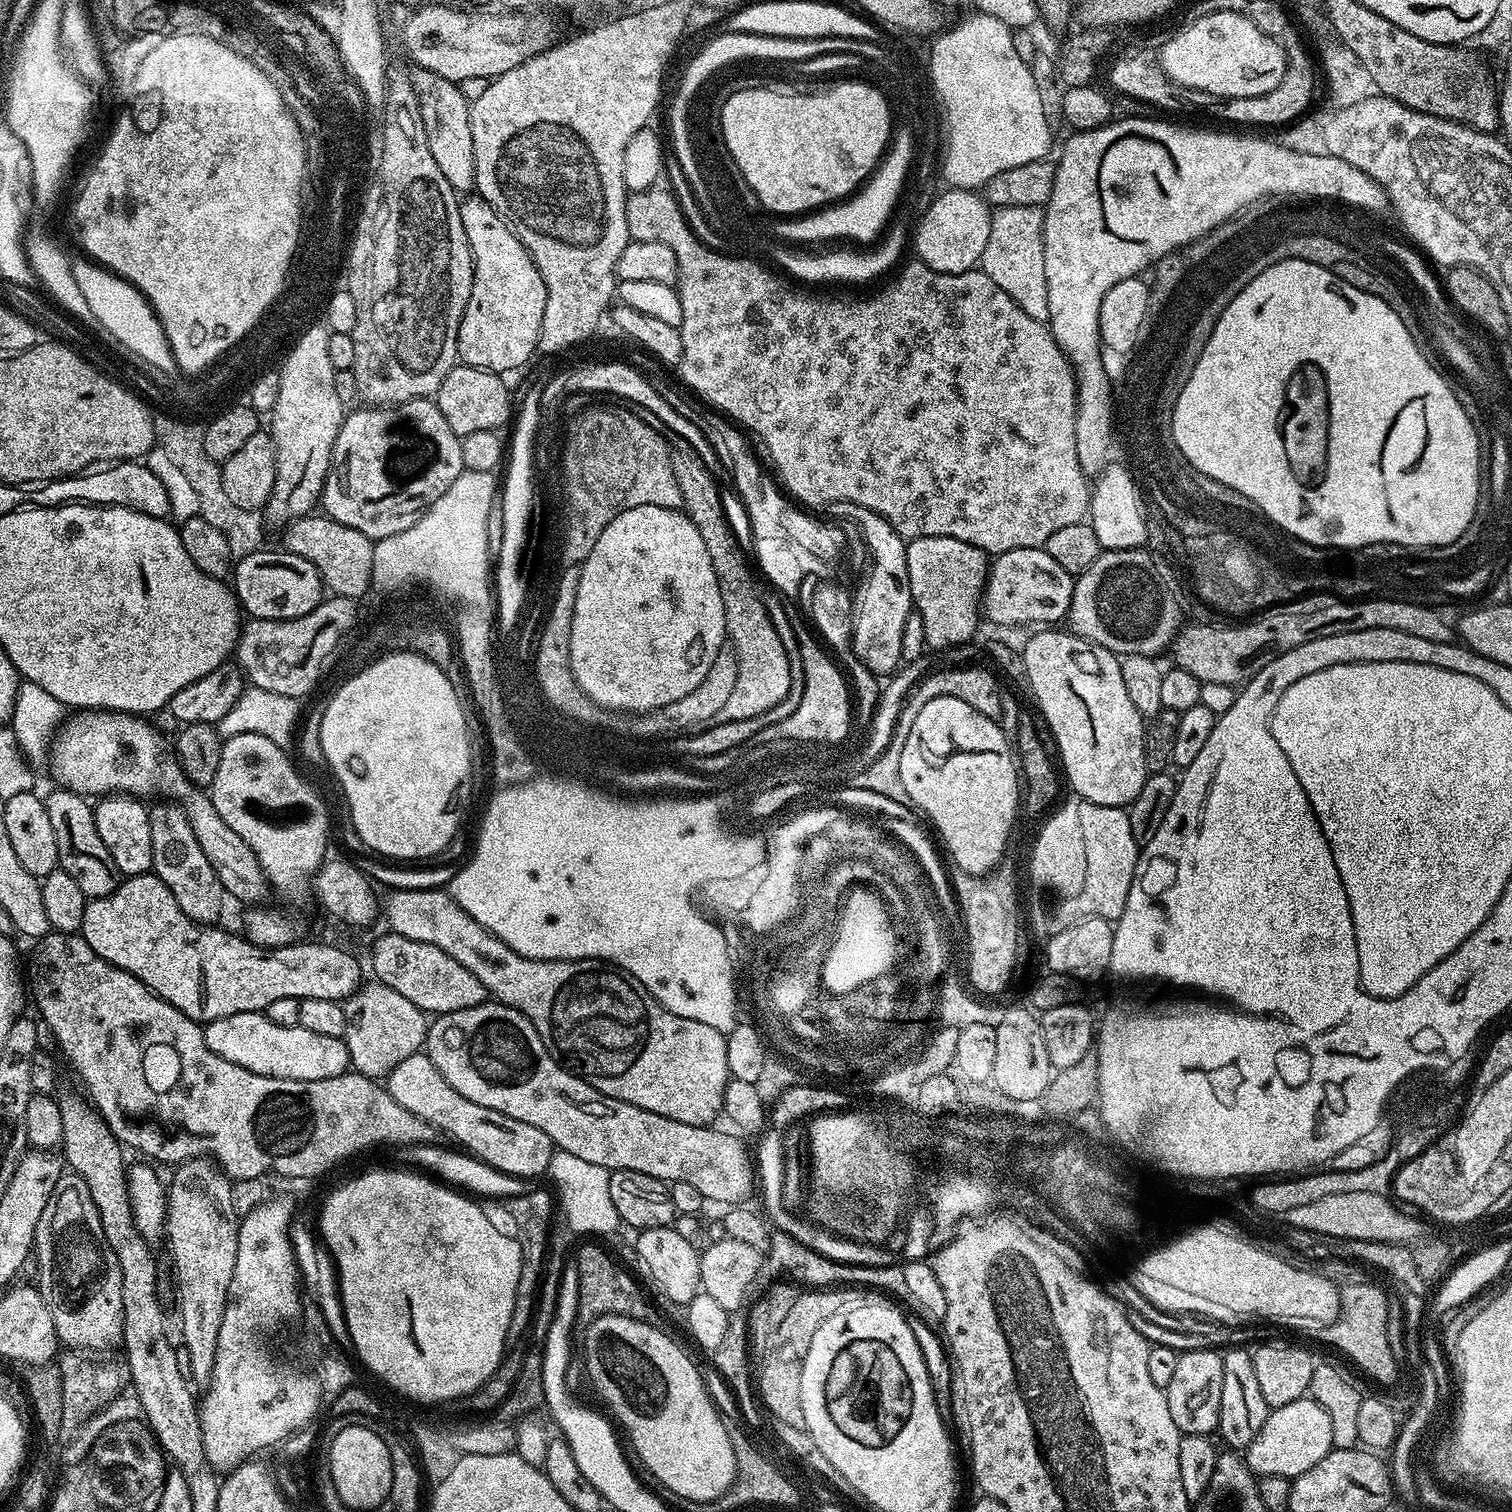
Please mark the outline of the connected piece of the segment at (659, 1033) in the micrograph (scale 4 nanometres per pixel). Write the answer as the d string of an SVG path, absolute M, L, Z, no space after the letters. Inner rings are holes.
M393 888L385 891L382 896L382 916L385 921L388 919L387 927L391 931L402 934L406 938L414 938L414 942L426 942L430 946L438 946L438 950L450 954L450 958L454 958L454 962L462 962L462 966L466 966L466 970L470 970L470 974L474 974L474 978L478 978L478 982L482 982L482 986L486 986L488 995L493 1001L518 1010L536 1027L542 1042L548 1047L548 1052L553 1058L559 1060L565 1068L582 1077L587 1084L594 1086L602 1094L606 1094L610 1098L625 1100L642 1110L662 1114L662 1118L670 1118L674 1122L708 1126L713 1123L712 1119L716 1115L718 1117L721 1115L724 1106L724 1088L730 1079L726 1062L725 1033L720 1032L714 1026L705 1026L703 1022L694 1022L690 1018L678 1018L678 1014L662 1007L648 993L646 986L642 986L642 982L638 982L638 978L634 978L629 972L623 972L615 964L607 964L604 960L535 960L526 958L515 952L510 946L506 946L506 942L499 940L493 932L486 931L478 922L474 922L470 918L470 914L466 914L466 910L462 910L462 906L458 906L458 902L454 902L447 891L438 888Z

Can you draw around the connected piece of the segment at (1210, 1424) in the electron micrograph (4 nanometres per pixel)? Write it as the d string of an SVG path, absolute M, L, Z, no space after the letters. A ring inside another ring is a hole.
M1199 1348L1193 1352L1182 1352L1178 1355L1178 1367L1170 1377L1170 1386L1166 1389L1164 1397L1170 1406L1170 1418L1174 1418L1174 1426L1186 1436L1198 1434L1199 1436L1212 1436L1219 1429L1218 1414L1222 1410L1222 1362L1223 1355L1210 1348Z

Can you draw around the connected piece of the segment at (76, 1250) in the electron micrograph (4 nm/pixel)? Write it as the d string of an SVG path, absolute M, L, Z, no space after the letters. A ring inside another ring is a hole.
M68 1170L61 1174L56 1183L56 1193L50 1202L46 1202L42 1218L38 1218L34 1262L35 1258L36 1272L40 1275L40 1296L54 1318L57 1341L65 1349L83 1350L88 1354L119 1345L123 1338L122 1270L114 1250L103 1234L102 1222L86 1182L74 1171Z

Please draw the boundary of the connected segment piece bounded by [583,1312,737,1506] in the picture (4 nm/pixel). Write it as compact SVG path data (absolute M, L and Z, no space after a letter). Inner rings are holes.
M607 1312L604 1316L599 1316L594 1323L587 1325L584 1331L584 1352L586 1363L589 1372L592 1375L592 1382L595 1391L600 1391L600 1396L606 1403L612 1407L614 1415L620 1419L622 1427L628 1431L626 1435L627 1442L633 1443L638 1455L645 1464L647 1470L654 1474L654 1478L668 1487L670 1490L680 1495L684 1499L692 1500L699 1506L704 1506L707 1500L716 1500L719 1496L727 1497L729 1495L729 1488L736 1480L737 1468L735 1466L734 1446L732 1445L733 1437L728 1436L728 1428L720 1421L721 1413L718 1411L713 1399L708 1394L708 1387L705 1384L705 1378L702 1375L701 1369L697 1366L666 1333L660 1328L655 1328L652 1324L647 1324L647 1319L637 1318L631 1314L621 1314L619 1312Z

